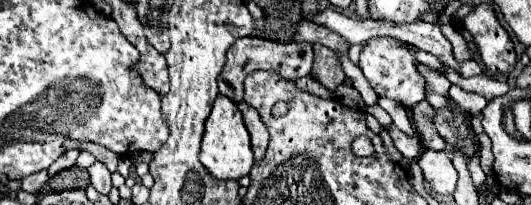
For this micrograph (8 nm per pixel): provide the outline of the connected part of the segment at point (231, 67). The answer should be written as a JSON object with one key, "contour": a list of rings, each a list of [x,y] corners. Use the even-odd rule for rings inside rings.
{"contour":[[[239,38],[235,44],[227,50],[227,64],[219,76],[219,92],[235,102],[243,100],[243,82],[245,76],[257,72],[257,70],[273,70],[283,80],[297,80],[311,72],[313,66],[313,46],[307,42],[273,42],[265,38]]]}

